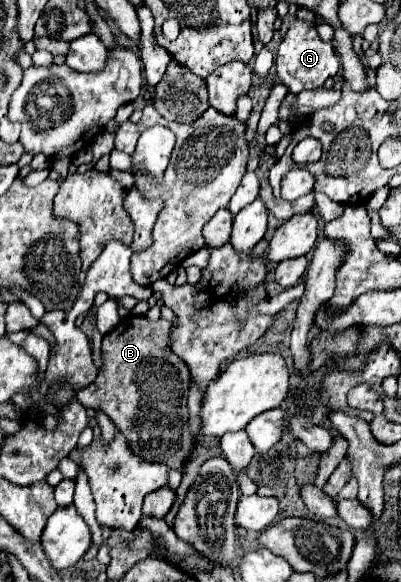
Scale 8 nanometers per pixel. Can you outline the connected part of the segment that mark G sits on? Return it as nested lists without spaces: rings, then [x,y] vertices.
[[[295,18],[287,30],[287,36],[283,38],[283,42],[279,46],[279,52],[275,56],[275,66],[277,66],[279,80],[287,86],[287,90],[291,94],[299,94],[303,90],[315,90],[315,88],[323,86],[325,80],[333,78],[341,68],[341,60],[335,54],[333,46],[319,38],[315,24]]]

